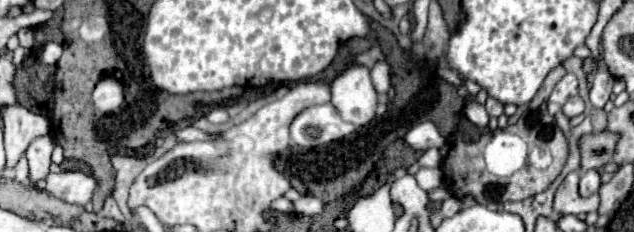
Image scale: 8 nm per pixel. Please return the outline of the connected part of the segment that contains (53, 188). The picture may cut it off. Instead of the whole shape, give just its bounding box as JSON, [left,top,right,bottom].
[44,172,98,206]

